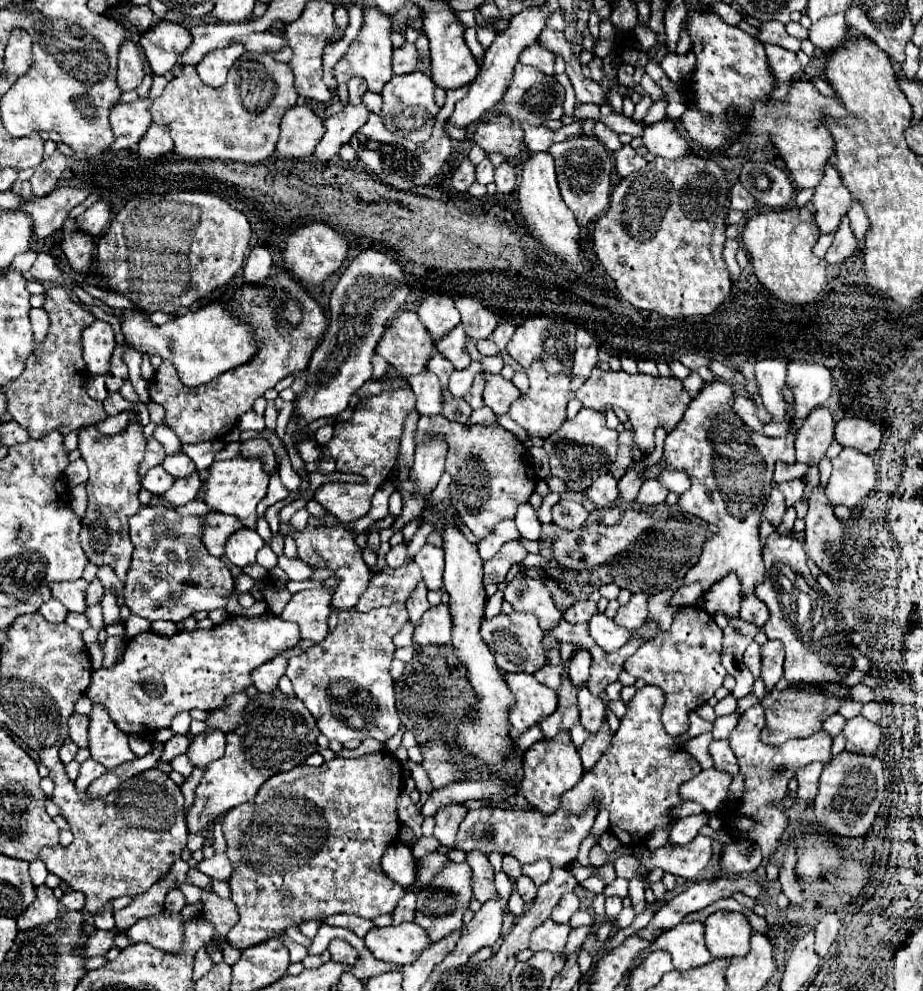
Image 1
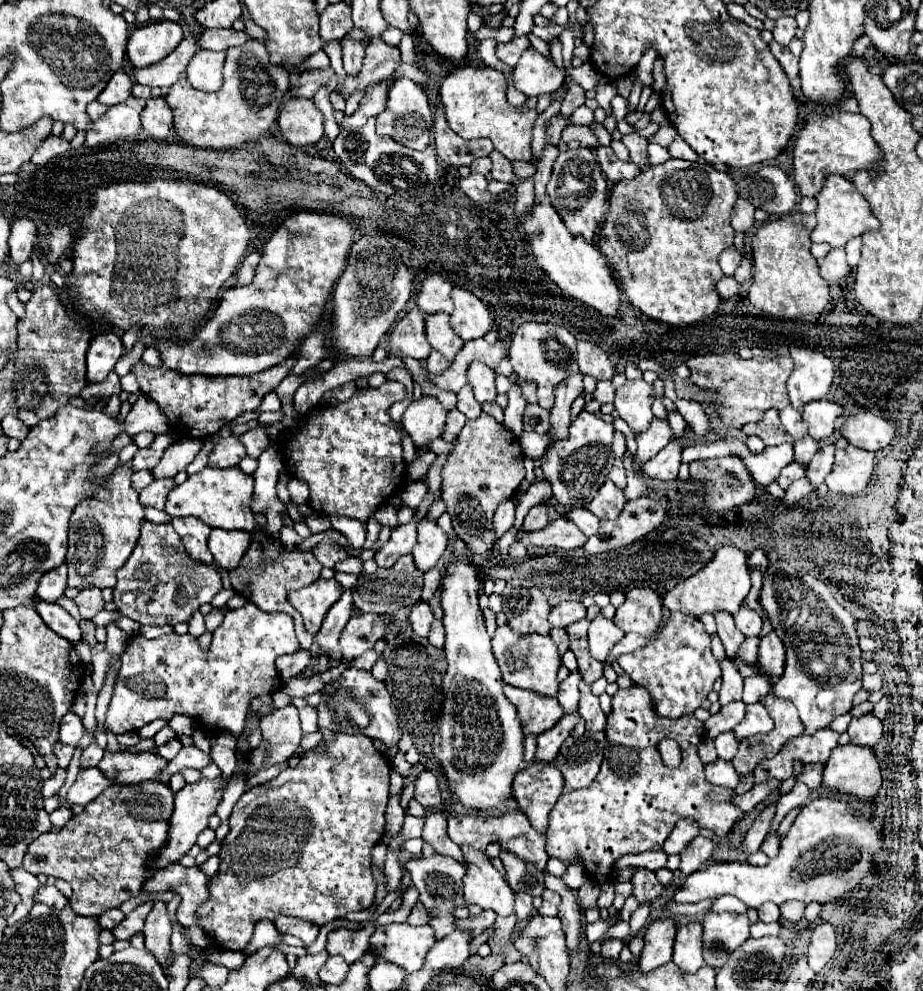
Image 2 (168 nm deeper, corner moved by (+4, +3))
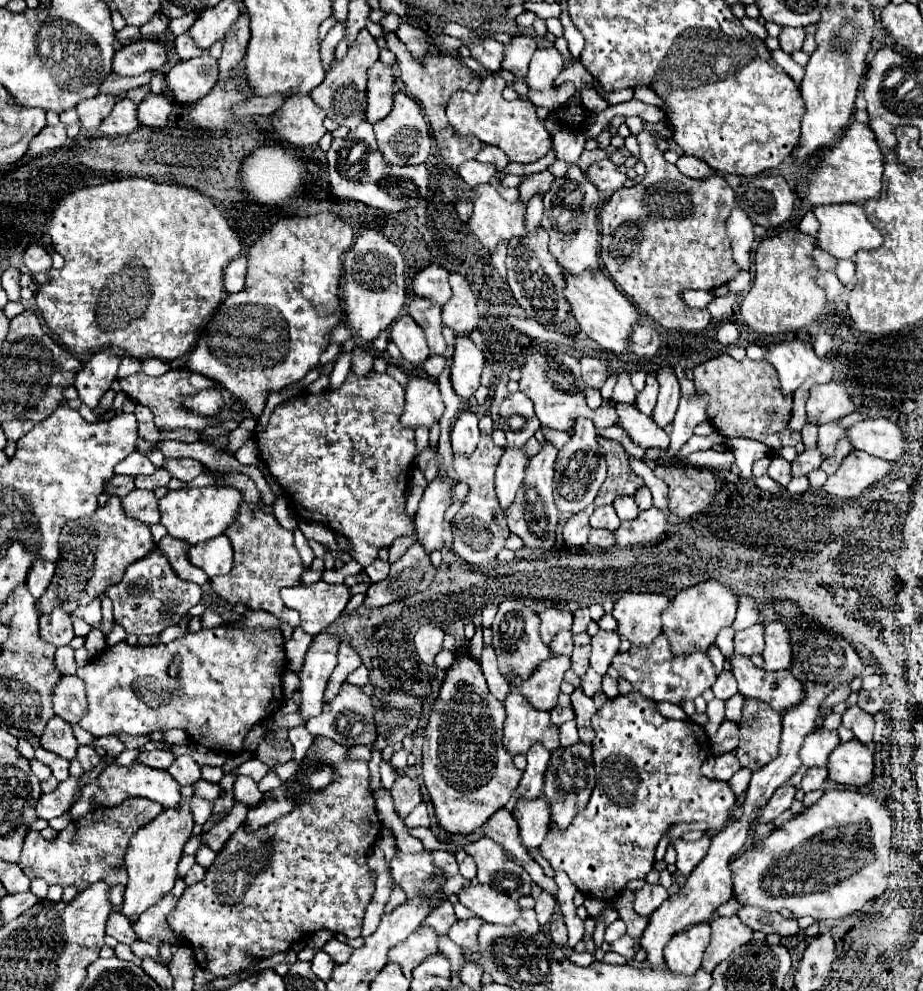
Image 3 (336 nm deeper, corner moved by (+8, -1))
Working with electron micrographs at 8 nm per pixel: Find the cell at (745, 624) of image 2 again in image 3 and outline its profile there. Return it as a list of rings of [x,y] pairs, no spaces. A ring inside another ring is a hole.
[[[753,624],[747,630],[741,630],[735,634],[735,652],[743,654],[743,656],[753,656],[753,654],[761,654],[763,652],[763,626],[761,624]]]

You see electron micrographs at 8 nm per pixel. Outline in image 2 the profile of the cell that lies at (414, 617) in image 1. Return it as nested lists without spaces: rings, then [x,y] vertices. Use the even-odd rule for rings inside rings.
[[[419,600],[419,602],[413,604],[413,608],[409,610],[407,618],[409,618],[409,622],[411,622],[413,632],[415,632],[417,636],[421,636],[421,638],[427,638],[429,626],[431,626],[431,622],[433,622],[433,614],[431,614],[431,610],[429,610],[429,604],[423,602],[423,600]]]

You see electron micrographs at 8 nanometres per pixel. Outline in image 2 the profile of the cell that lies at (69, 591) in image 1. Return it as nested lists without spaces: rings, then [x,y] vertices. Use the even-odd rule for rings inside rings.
[[[59,566],[39,580],[37,596],[47,602],[57,602],[61,596],[65,596],[65,590],[67,590],[67,566]]]

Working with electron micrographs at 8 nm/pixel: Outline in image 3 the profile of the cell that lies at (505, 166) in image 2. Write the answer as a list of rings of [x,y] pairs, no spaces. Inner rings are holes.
[[[485,144],[485,146],[483,146],[483,150],[481,150],[475,158],[477,158],[479,162],[489,162],[489,164],[495,164],[499,172],[501,172],[501,170],[509,164],[509,160],[507,160],[505,152],[503,152],[501,148],[497,148],[497,146],[489,146],[489,144]]]

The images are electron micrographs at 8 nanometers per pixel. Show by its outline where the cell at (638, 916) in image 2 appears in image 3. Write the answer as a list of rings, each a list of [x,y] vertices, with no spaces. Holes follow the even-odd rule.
[[[625,934],[617,942],[613,942],[611,948],[613,948],[613,952],[619,952],[621,956],[625,956],[627,962],[635,962],[635,940],[631,936]]]

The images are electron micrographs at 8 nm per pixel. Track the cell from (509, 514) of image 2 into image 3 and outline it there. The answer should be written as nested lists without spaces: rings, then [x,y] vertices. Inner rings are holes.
[[[515,446],[505,448],[501,462],[497,466],[497,478],[495,478],[497,496],[503,510],[509,508],[509,504],[515,498],[515,492],[523,484],[527,462],[529,462],[529,456],[525,454],[523,448],[515,448]]]

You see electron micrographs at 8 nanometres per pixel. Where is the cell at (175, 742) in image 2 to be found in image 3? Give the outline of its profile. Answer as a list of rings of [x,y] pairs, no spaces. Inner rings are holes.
[[[151,750],[151,752],[143,752],[137,756],[137,762],[145,764],[149,768],[159,768],[159,770],[167,770],[173,760],[175,760],[175,756],[165,750]]]

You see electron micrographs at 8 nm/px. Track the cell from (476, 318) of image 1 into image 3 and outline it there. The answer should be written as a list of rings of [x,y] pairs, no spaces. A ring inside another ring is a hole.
[[[451,274],[449,276],[453,296],[443,306],[443,324],[449,326],[455,334],[469,334],[479,324],[479,310],[475,304],[475,296],[465,276]]]

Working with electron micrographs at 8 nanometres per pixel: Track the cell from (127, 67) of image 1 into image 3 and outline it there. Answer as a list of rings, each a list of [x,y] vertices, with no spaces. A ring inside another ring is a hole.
[[[107,94],[79,102],[77,114],[81,120],[81,128],[87,132],[97,130],[99,124],[103,122],[103,118],[107,118],[107,114],[111,114],[113,106],[115,106],[115,98],[107,96]]]

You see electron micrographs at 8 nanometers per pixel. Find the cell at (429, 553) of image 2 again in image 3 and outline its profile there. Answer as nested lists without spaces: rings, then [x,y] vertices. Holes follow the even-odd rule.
[[[437,476],[427,484],[425,494],[419,502],[419,510],[415,514],[417,540],[427,548],[427,552],[443,546],[443,516],[453,502],[453,488],[455,480],[451,476]]]

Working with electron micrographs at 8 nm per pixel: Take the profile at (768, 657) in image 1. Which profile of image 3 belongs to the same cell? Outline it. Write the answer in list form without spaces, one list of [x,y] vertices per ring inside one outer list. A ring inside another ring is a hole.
[[[771,622],[765,626],[765,670],[777,672],[785,670],[793,662],[793,650],[791,650],[791,638],[789,630],[783,622]]]

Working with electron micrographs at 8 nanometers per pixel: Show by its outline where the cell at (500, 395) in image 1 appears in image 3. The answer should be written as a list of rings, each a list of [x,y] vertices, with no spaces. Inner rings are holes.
[[[455,336],[455,352],[449,378],[457,396],[463,400],[473,396],[473,392],[479,388],[483,364],[485,358],[481,348],[477,348],[469,336]]]

